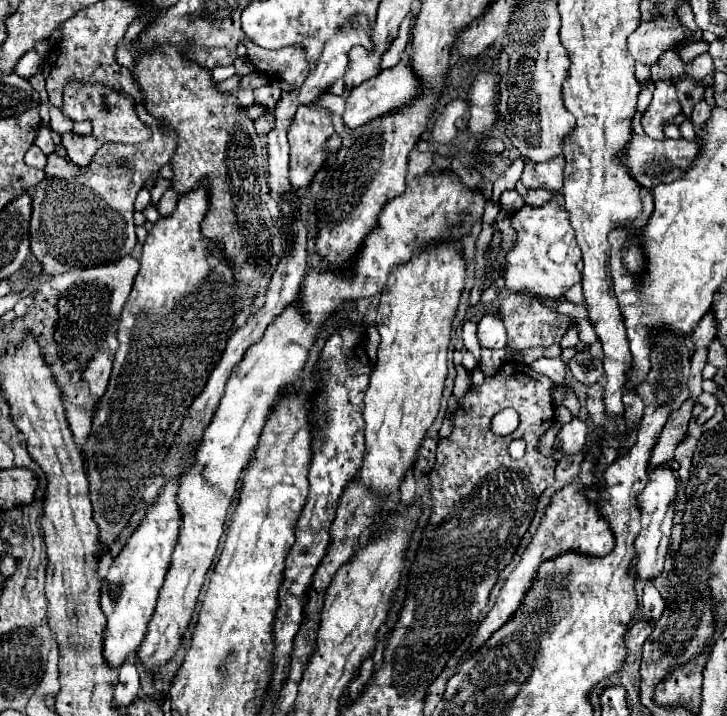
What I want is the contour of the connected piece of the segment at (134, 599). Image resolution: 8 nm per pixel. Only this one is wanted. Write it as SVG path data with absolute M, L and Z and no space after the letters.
M167 482L161 488L161 494L153 500L147 516L133 532L133 536L127 540L119 556L113 560L107 578L103 580L101 610L107 616L107 626L103 632L103 656L107 664L113 668L119 668L125 660L129 660L147 634L147 624L153 616L155 602L163 586L169 560L179 536L181 514L175 504L177 488L179 482Z

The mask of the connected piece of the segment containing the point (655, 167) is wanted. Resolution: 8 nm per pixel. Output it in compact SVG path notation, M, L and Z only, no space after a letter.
M633 134L629 148L619 152L619 160L627 170L631 172L631 178L637 180L643 188L655 188L659 184L673 182L683 176L683 170L693 162L693 158L699 154L699 144L689 140L651 140L649 136L637 136Z

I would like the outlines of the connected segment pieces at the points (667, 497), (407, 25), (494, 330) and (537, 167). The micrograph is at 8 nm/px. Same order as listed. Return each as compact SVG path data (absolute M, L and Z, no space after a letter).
M657 466L649 474L647 488L639 494L637 502L641 508L641 532L635 540L637 548L637 564L635 564L635 578L637 580L655 580L663 572L667 548L669 548L669 536L673 526L673 514L675 514L675 488L677 488L677 476L671 466Z
M409 12L402 21L397 38L394 40L389 50L382 56L382 69L391 68L401 61L401 55L409 42L409 30L411 28L413 19L413 13Z
M499 312L485 314L477 326L477 338L481 348L505 348L507 346L507 332L503 326L503 320L499 318Z
M555 156L555 160L549 160L547 164L525 164L521 180L529 190L545 188L551 192L559 192L563 188L563 170L565 158Z

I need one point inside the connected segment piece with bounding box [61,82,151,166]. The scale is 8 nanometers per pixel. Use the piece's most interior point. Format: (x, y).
(113, 118)

